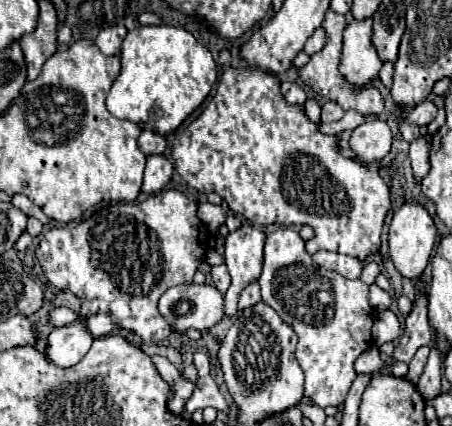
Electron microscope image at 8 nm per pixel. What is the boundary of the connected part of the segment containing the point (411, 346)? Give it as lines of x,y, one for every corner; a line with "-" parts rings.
420,290
420,294
414,298
412,312
406,316
406,332
392,354
392,362
410,362
420,346
430,344
432,332
428,326
426,308
428,308
428,296
424,290

